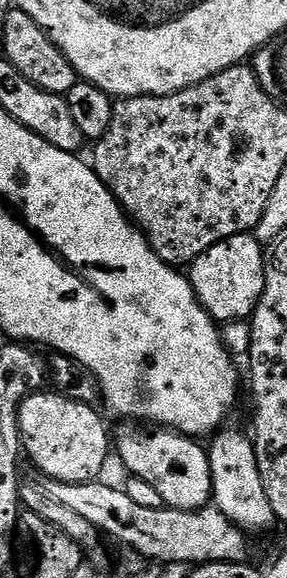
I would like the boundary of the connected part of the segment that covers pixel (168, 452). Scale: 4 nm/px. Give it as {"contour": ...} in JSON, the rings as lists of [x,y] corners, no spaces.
{"contour":[[[125,423],[122,426],[115,433],[115,452],[122,457],[132,476],[145,480],[150,487],[155,487],[155,491],[159,491],[166,507],[195,511],[206,508],[212,502],[209,454],[200,440],[164,427],[150,431],[137,423]]]}

